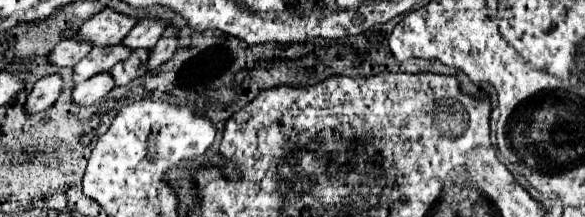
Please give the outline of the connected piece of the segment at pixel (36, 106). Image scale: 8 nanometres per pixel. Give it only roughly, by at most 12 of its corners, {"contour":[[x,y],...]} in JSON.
{"contour":[[56,74],[38,80],[26,98],[32,116],[50,108],[60,94]]}

